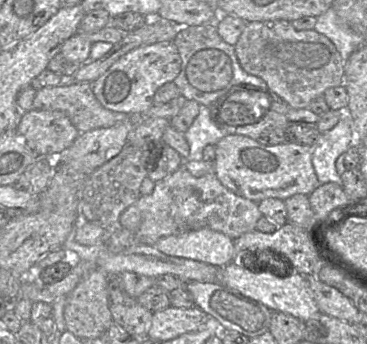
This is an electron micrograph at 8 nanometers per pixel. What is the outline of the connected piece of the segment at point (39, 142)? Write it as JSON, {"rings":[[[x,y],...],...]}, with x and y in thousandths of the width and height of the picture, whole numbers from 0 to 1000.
{"rings":[[[161,323],[63,326],[44,381],[106,456],[161,456],[215,395],[215,378]]]}

